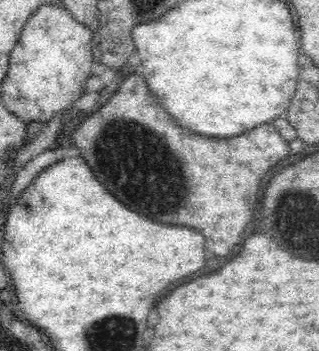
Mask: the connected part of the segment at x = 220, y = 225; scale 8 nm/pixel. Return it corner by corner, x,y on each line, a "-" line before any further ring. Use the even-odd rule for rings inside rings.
139,71
125,76
123,80
119,82
120,87
115,91
115,95
73,131
71,140
75,143
75,147
81,149
81,155
85,157
85,161
89,163
89,167
93,169
95,177
97,177
121,203
125,203
129,209
133,209
133,211
137,211
137,213
141,213
141,215
147,215
149,219
155,219
155,217
159,219
163,213
171,213
171,209
173,209
173,207
179,207
179,205
181,205
181,209
189,209
189,205
185,205
185,201
187,201
187,199
185,199
185,197
187,197
185,181
191,181
191,177
193,177
193,179
195,179
195,215
197,215
197,217
195,217
195,223
191,223
189,227
195,227
197,231
201,231
201,233
205,235
205,247
207,247
209,251
213,251
213,253
219,255
219,257
229,255
229,253
235,249
235,245
241,241
241,235
243,235
247,223
253,219
253,209
257,207
257,193
259,193
261,179
265,177
265,173
267,173
271,167
275,167
281,159
285,159
285,157
289,155
289,142
283,136
279,135
279,133
273,129
273,125
269,125
269,123
259,125
259,127
255,127
255,129
251,129
251,131
247,131
247,133
236,135
233,139
199,137
199,135
195,135
195,133
191,133
191,131
185,133
185,129
181,129
175,121
171,121
171,117
167,115
167,111
161,107
160,103
157,103
155,96
150,92
145,78

